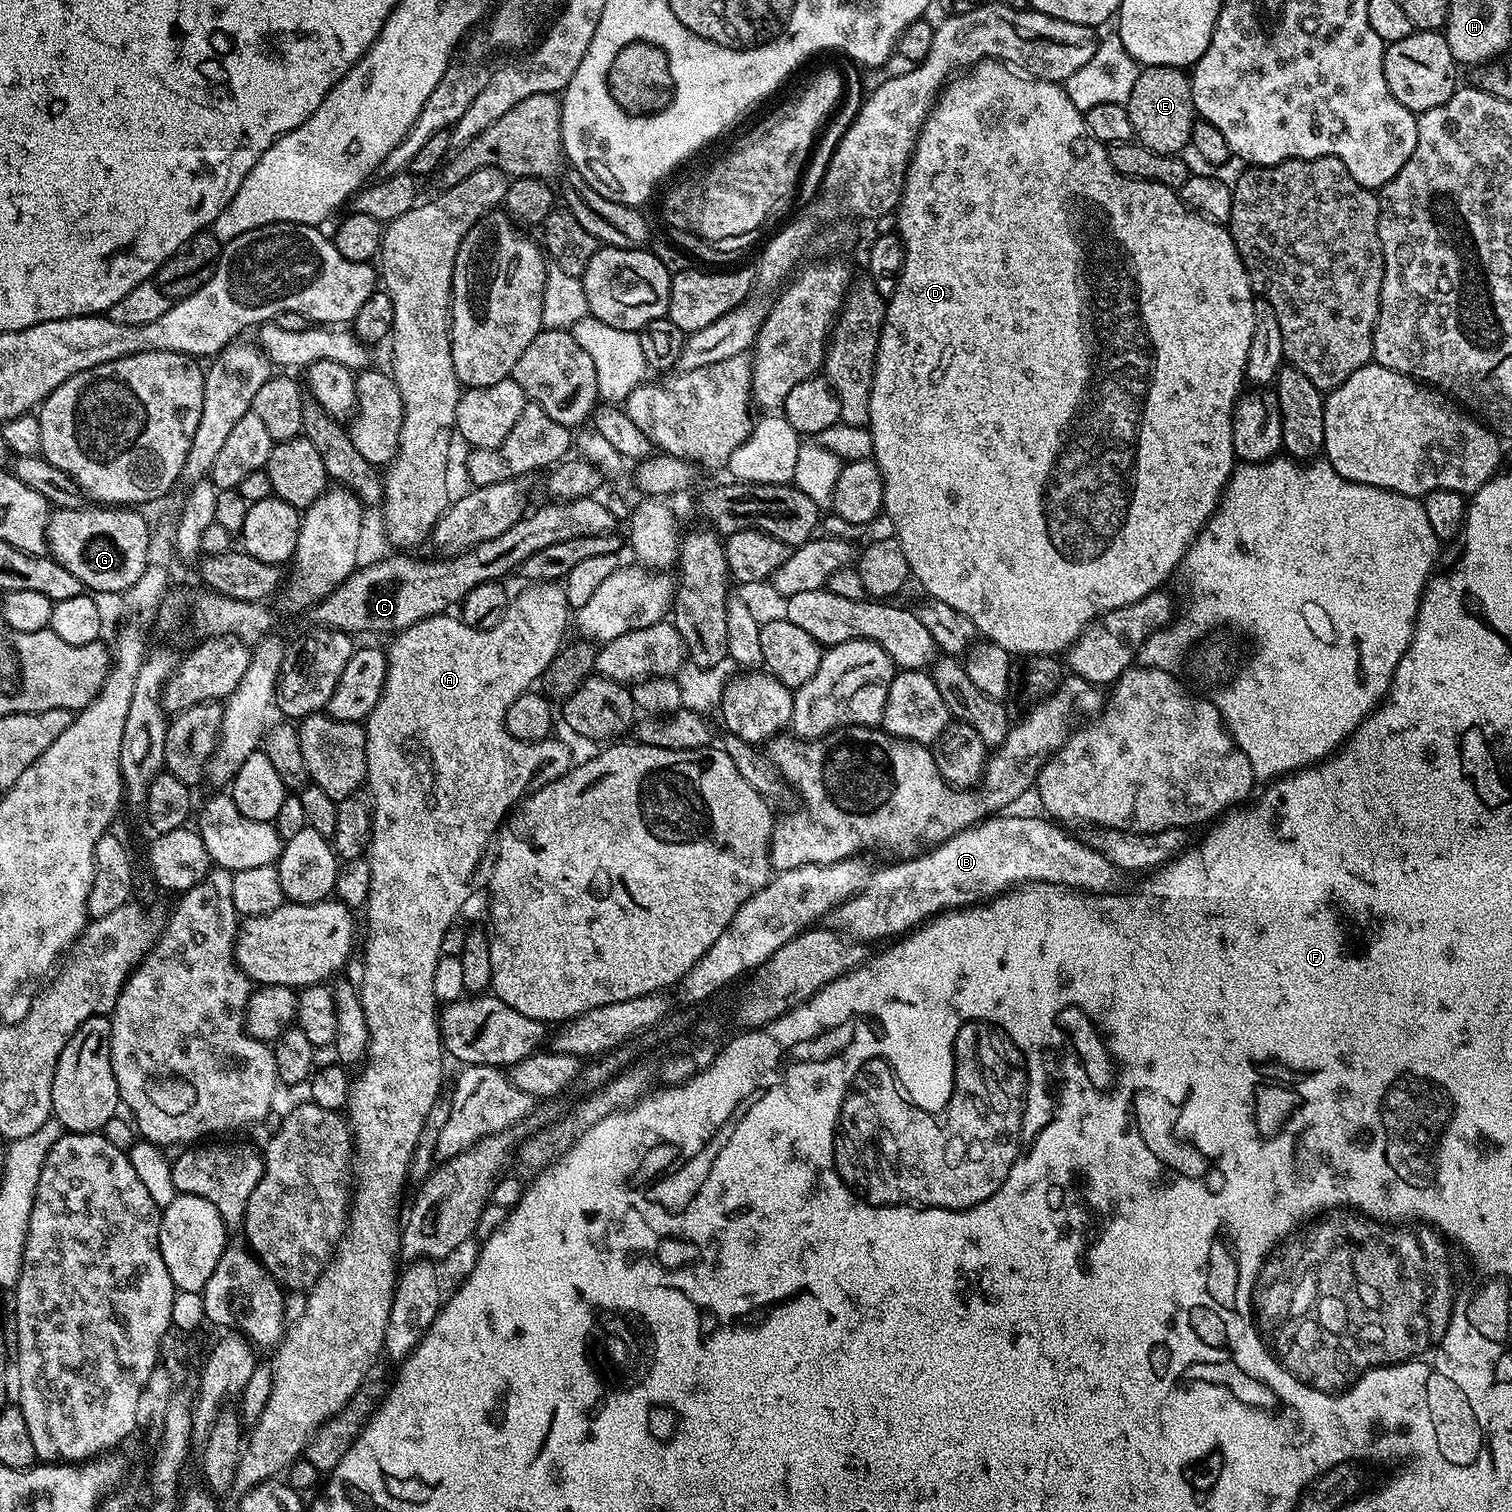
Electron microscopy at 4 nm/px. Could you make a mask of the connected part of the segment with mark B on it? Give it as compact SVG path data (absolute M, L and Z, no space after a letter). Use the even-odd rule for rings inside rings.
M993 814L971 828L954 834L950 839L943 840L941 844L924 850L928 852L921 851L911 858L897 859L900 860L897 864L888 864L878 872L873 871L869 875L868 885L862 891L832 909L831 927L856 942L880 940L886 936L899 938L942 912L983 904L992 897L999 896L1001 892L1007 892L1009 888L1021 884L1064 884L1067 888L1078 888L1086 892L1106 892L1113 887L1112 879L1118 875L1118 869L1093 848L1091 843L1084 841L1083 844L1082 841L1067 836L1060 829L1063 827L1059 823L1043 815L1008 815L1012 814Z

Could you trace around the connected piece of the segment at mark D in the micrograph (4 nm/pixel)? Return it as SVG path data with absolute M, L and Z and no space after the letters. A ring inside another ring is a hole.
M985 58L985 59L983 59L983 60L980 60L980 61L979 61L979 62L977 62L977 64L973 64L973 65L972 65L972 67L971 67L971 68L969 68L969 69L967 69L967 70L964 70L964 71L961 71L961 72L960 72L960 73L959 73L959 74L956 74L956 75L953 75L953 76L952 76L952 77L951 77L951 79L949 79L949 81L948 81L948 83L947 83L947 84L945 84L945 85L944 85L944 87L943 87L943 89L942 89L942 91L941 91L941 92L940 92L940 93L939 93L939 95L937 95L937 98L936 98L936 104L935 104L935 105L934 105L934 106L933 106L933 108L931 108L931 109L930 109L930 110L929 110L929 111L928 111L928 116L927 116L927 118L926 118L926 119L925 119L925 120L924 120L924 124L923 124L923 125L922 125L922 127L920 127L920 133L919 133L919 134L918 134L918 138L917 138L917 139L916 139L916 145L915 145L915 146L914 146L914 150L913 150L913 151L912 151L912 157L911 157L911 158L910 158L910 162L909 162L909 163L908 163L908 169L907 169L907 170L906 170L906 174L905 174L905 175L904 175L904 189L903 189L903 190L902 190L902 194L901 194L901 195L900 195L900 205L899 205L899 206L897 206L897 207L896 207L896 210L895 210L895 213L894 213L894 219L896 219L896 225L894 225L894 228L895 228L895 231L896 231L896 232L897 232L897 233L898 233L898 235L899 235L899 237L900 237L900 241L901 241L901 242L902 242L902 243L903 243L903 244L904 244L904 261L903 261L903 262L902 262L902 270L901 270L901 271L900 271L900 277L899 277L899 278L898 278L898 286L897 286L897 287L896 287L896 289L895 289L895 290L894 290L894 294L893 294L893 295L892 295L892 296L889 296L889 297L887 297L887 300L886 300L886 307L885 307L885 310L884 310L884 325L883 325L883 326L882 326L882 330L881 330L881 331L880 331L880 341L879 341L879 342L878 342L878 350L877 350L877 351L876 351L876 369L875 369L875 370L874 370L874 378L873 378L873 379L872 379L872 389L871 389L871 390L870 390L870 418L869 418L869 419L868 419L868 427L867 427L867 429L868 429L868 432L869 432L869 434L871 434L871 436L872 436L872 455L871 455L871 459L873 459L873 460L875 460L875 462L876 462L876 465L877 465L877 466L878 466L878 470L879 470L879 471L880 471L880 473L881 473L881 474L882 474L882 482L883 482L883 483L884 483L884 506L883 506L883 509L882 509L882 512L883 512L883 515L884 515L884 516L885 516L885 517L886 517L886 516L887 516L887 515L888 515L888 520L889 520L889 522L890 522L890 523L892 523L892 528L893 528L893 529L892 529L892 528L891 528L891 531L892 531L892 532L893 532L893 533L894 533L894 535L895 535L895 538L896 538L896 541L897 541L897 542L898 542L898 543L900 543L900 545L901 545L901 546L902 546L902 554L906 554L906 562L907 562L907 563L908 563L908 571L909 571L909 573L911 573L911 575L912 575L912 576L913 576L913 577L914 577L914 580L917 580L917 582L918 582L918 583L920 583L920 584L921 584L921 586L922 586L922 587L924 587L924 588L925 588L925 590L926 590L926 591L928 591L928 593L927 593L927 595L928 595L928 596L929 596L929 597L931 597L931 599L934 599L934 600L937 600L937 601L938 601L938 602L946 602L946 606L954 606L954 610L958 610L958 611L959 611L959 612L961 612L961 613L962 613L962 614L966 614L966 618L970 618L970 622L971 622L971 623L972 623L972 627L973 627L973 628L975 628L975 629L976 629L976 631L977 631L977 633L979 633L979 635L980 635L980 636L981 636L981 637L983 637L983 639L985 639L985 640L992 640L992 641L994 641L994 643L995 643L995 644L997 644L997 645L998 645L998 646L1002 646L1002 650L1006 650L1006 651L1007 651L1007 652L1011 652L1011 653L1013 653L1013 654L1015 654L1015 655L1016 655L1016 656L1017 656L1017 657L1020 657L1020 658L1027 658L1027 657L1029 657L1029 656L1051 656L1051 655L1053 655L1053 654L1060 654L1060 653L1063 653L1063 652L1064 652L1064 651L1065 651L1065 650L1067 650L1067 649L1069 649L1069 648L1071 648L1071 646L1072 646L1072 643L1074 643L1074 641L1076 641L1076 639L1078 639L1078 638L1079 638L1079 637L1080 637L1080 635L1081 635L1081 634L1082 634L1082 630L1083 630L1083 629L1084 629L1084 627L1085 627L1085 626L1087 626L1087 624L1090 624L1090 623L1092 623L1092 621L1093 621L1093 620L1095 620L1095 619L1097 619L1097 618L1100 618L1100 617L1103 617L1103 615L1104 615L1104 613L1106 613L1106 612L1109 612L1109 611L1110 611L1110 610L1114 610L1114 609L1115 609L1115 608L1128 608L1128 607L1130 607L1130 606L1131 606L1131 605L1132 605L1132 604L1136 604L1136 603L1138 603L1138 601L1140 601L1140 600L1141 600L1141 599L1142 599L1142 598L1146 598L1146 597L1147 597L1147 596L1149 596L1149 595L1150 595L1150 593L1152 593L1152 592L1154 592L1154 591L1157 591L1157 589L1159 589L1159 588L1160 588L1160 587L1161 587L1161 586L1164 586L1164 583L1166 583L1166 582L1167 582L1167 580L1168 580L1168 575L1170 575L1170 574L1171 574L1171 572L1172 572L1172 571L1174 571L1174 570L1175 570L1175 568L1176 568L1176 571L1177 571L1177 569L1179 569L1179 568L1180 568L1180 567L1181 567L1181 564L1182 564L1182 561L1183 561L1183 558L1184 558L1184 555L1186 555L1186 553L1188 553L1188 547L1190 547L1190 546L1191 546L1191 544L1193 544L1193 542L1195 542L1195 540L1196 540L1196 536L1197 536L1197 535L1198 535L1198 533L1200 533L1200 532L1201 532L1201 530L1202 530L1202 529L1203 529L1203 528L1204 528L1204 523L1205 523L1205 522L1207 522L1207 521L1208 521L1208 519L1210 519L1210 517L1211 517L1211 516L1213 516L1213 515L1214 515L1214 514L1215 514L1215 512L1216 512L1216 507L1218 507L1218 505L1219 505L1219 504L1220 504L1220 498L1221 498L1221 496L1223 496L1223 495L1224 495L1224 487L1225 487L1225 486L1227 486L1227 485L1228 485L1228 479L1230 479L1230 478L1231 478L1231 476L1232 476L1232 470L1233 470L1233 468L1235 468L1235 467L1236 467L1236 465L1237 465L1237 463L1238 463L1238 457L1237 457L1237 454L1236 454L1236 451L1235 451L1235 450L1234 450L1234 434L1233 434L1233 433L1232 433L1232 410L1233 410L1233 408L1235 408L1235 407L1236 407L1236 402L1237 402L1237 399L1238 399L1238 397L1239 397L1239 396L1240 396L1240 395L1241 395L1241 392L1242 392L1242 387L1241 387L1241 388L1240 388L1240 383L1242 383L1242 382L1243 382L1243 383L1245 383L1245 380L1246 380L1246 373L1247 373L1247 370L1248 370L1248 367L1247 367L1247 366L1246 366L1246 358L1247 358L1247 357L1248 357L1248 355L1249 355L1249 354L1250 354L1250 342L1251 342L1251 341L1252 341L1252 339L1253 339L1253 338L1254 338L1254 322L1255 322L1255 321L1256 321L1256 315L1255 315L1255 314L1254 314L1254 306L1255 306L1255 305L1256 305L1256 300L1255 300L1255 299L1254 299L1254 293L1253 293L1253 291L1252 291L1252 284L1251 284L1251 282L1249 282L1249 281L1248 281L1248 275L1247 275L1247 274L1246 274L1246 270L1245 270L1245 269L1244 269L1244 263L1243 263L1243 262L1242 262L1242 258L1241 258L1241 257L1240 257L1240 255L1239 255L1239 254L1238 254L1238 250L1237 250L1237 249L1236 249L1236 243L1235 243L1235 242L1234 242L1234 238L1233 238L1233 237L1232 237L1232 233L1231 233L1231 231L1229 231L1229 229L1228 229L1228 228L1227 228L1227 227L1225 227L1225 225L1223 225L1223 224L1217 224L1217 223L1216 223L1216 221L1215 221L1215 220L1209 220L1209 219L1208 219L1208 217L1206 217L1206 216L1202 216L1202 215L1200 215L1200 213L1198 213L1198 212L1194 212L1194 211L1192 211L1192 209L1190 209L1190 208L1188 208L1188 207L1187 207L1187 206L1185 206L1185 205L1184 205L1184 203L1182 203L1182 202L1181 202L1181 200L1180 200L1180 198L1179 198L1179 195L1178 195L1178 192L1177 192L1177 189L1175 189L1175 188L1167 188L1167 186L1166 186L1166 185L1164 185L1164 184L1159 184L1159 183L1158 183L1158 182L1154 182L1154 181L1153 181L1153 180L1135 180L1135 178L1134 178L1134 177L1132 177L1132 176L1123 176L1123 174L1121 174L1121 173L1120 173L1120 172L1119 172L1119 171L1118 171L1118 170L1114 170L1114 166L1113 166L1113 165L1112 165L1112 163L1111 163L1111 162L1110 162L1110 158L1109 158L1109 157L1108 157L1108 148L1107 148L1107 147L1105 147L1105 145L1103 145L1103 144L1101 144L1101 143L1100 143L1100 141L1098 141L1098 140L1096 140L1096 139L1094 139L1094 137L1093 137L1093 136L1092 136L1092 135L1090 135L1090 133L1088 133L1088 128L1087 128L1087 127L1086 127L1086 125L1085 125L1085 124L1084 124L1084 113L1082 113L1082 112L1080 112L1080 111L1079 111L1079 110L1078 110L1078 106L1074 106L1074 102L1070 102L1070 98L1069 98L1069 97L1068 97L1068 95L1067 95L1067 94L1066 94L1066 90L1065 90L1065 89L1064 89L1064 86L1063 86L1063 83L1060 83L1060 82L1057 82L1057 81L1055 81L1055 80L1042 80L1042 79L1039 79L1039 78L1033 78L1033 77L1031 77L1031 76L1029 76L1029 75L1027 75L1027 74L1021 74L1021 73L1020 73L1020 72L1019 72L1019 71L1016 71L1016 70L1013 70L1013 69L1012 69L1012 68L1011 68L1011 67L1009 67L1009 65L1007 65L1007 64L1005 64L1005 63L1003 63L1003 62L1001 62L1001 61L999 61L999 60L990 60L990 59L987 59L987 58Z

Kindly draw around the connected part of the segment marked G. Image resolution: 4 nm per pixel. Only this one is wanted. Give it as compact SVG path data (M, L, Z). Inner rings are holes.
M85 506L83 508L57 508L49 515L48 518L48 552L52 559L58 561L62 566L66 566L66 570L70 570L70 574L75 574L78 582L84 584L85 589L91 590L93 593L100 592L120 592L127 593L130 586L134 586L134 582L138 582L138 578L142 578L142 574L148 565L146 558L146 550L150 542L150 520L143 516L143 511L137 510L132 506Z

